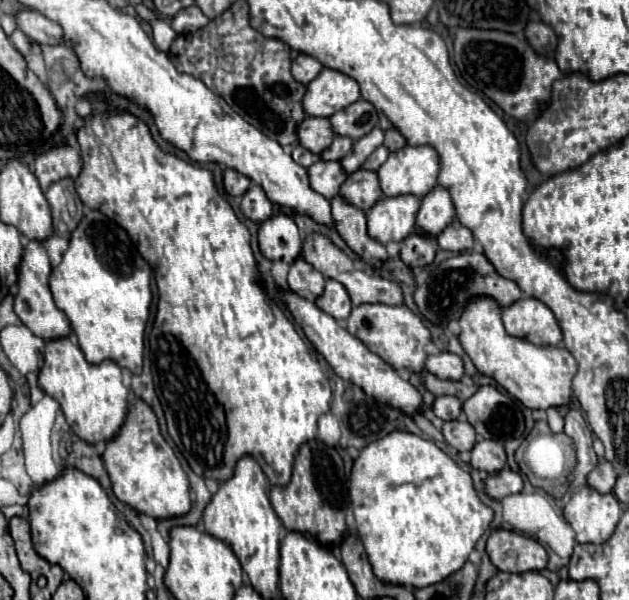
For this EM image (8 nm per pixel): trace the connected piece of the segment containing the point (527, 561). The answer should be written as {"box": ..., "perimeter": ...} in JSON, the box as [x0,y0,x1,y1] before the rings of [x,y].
{"box":[486,531,548,573],"perimeter":[[[492,531],[486,543],[490,561],[510,573],[542,571],[548,565],[546,549],[532,537],[524,537],[516,531]]]}

